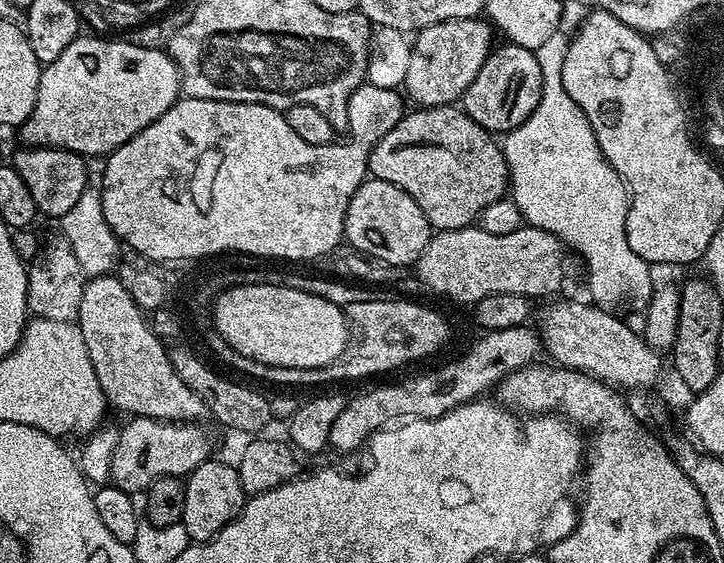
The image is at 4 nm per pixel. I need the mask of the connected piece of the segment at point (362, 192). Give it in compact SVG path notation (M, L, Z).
M375 178L365 179L355 188L350 198L350 206L344 215L344 240L357 251L384 266L415 265L422 252L426 250L433 233L434 229L429 224L426 214L422 214L418 202L414 202L410 194L406 194L390 182L382 182Z

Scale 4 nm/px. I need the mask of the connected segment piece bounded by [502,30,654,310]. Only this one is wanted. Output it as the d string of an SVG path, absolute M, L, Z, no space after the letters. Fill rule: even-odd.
M561 30L550 34L550 39L534 50L542 72L541 98L533 113L502 140L510 177L510 200L512 196L517 210L524 215L525 225L554 234L569 249L577 248L584 255L588 276L592 279L591 303L609 310L620 310L623 304L628 308L644 310L651 302L654 291L653 269L645 260L638 258L638 254L630 250L630 242L626 242L626 218L630 207L628 186L602 154L586 114L582 114L578 102L566 94L566 86L562 86L562 62L566 62L570 39L566 32Z

